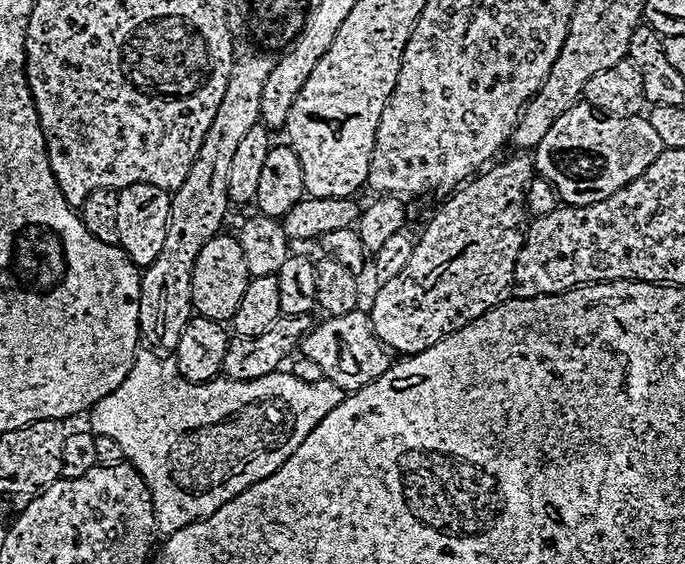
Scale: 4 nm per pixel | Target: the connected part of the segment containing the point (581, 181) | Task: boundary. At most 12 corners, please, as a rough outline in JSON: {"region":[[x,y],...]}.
{"region":[[578,102],[534,168],[565,205],[602,202],[664,149],[643,115]]}

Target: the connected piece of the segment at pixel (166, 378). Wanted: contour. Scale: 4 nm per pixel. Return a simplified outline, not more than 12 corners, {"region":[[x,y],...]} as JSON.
{"region":[[141,347],[86,419],[164,534],[274,474],[346,395],[191,384]]}

